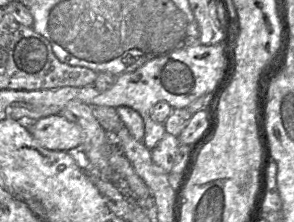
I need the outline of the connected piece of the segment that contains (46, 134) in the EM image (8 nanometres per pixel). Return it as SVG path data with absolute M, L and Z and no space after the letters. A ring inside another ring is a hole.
M59 114L34 121L29 131L42 147L52 151L75 152L83 143L80 126Z

